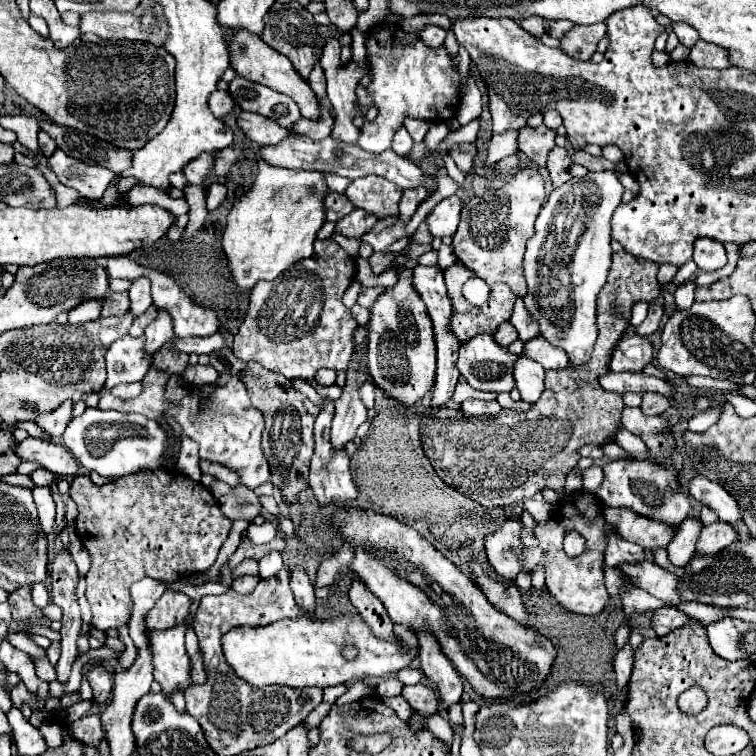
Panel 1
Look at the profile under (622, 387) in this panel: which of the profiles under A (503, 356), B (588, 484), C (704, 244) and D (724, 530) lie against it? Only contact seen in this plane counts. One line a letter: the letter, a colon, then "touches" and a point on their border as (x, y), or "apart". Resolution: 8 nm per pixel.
A: apart
B: apart
C: apart
D: apart

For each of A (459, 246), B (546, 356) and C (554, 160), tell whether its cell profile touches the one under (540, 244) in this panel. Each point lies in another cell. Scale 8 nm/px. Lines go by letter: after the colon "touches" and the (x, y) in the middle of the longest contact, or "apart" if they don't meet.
A: touches (525, 250)
B: touches (556, 347)
C: touches (563, 183)

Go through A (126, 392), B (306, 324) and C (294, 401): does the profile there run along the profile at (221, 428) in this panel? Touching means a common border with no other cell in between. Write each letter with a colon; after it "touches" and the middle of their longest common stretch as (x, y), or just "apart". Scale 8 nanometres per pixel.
A: touches (122, 399)
B: apart
C: touches (262, 416)

